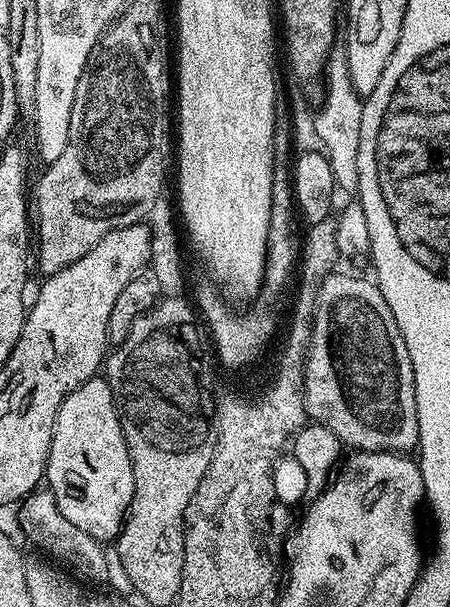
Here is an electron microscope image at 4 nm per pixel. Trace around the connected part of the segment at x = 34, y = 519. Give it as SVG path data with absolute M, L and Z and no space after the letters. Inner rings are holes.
M37 489L22 500L19 517L24 536L41 547L45 551L44 554L67 566L72 572L77 571L82 580L106 582L108 577L106 548L89 533L82 532L77 525L62 516L55 495L49 489Z

